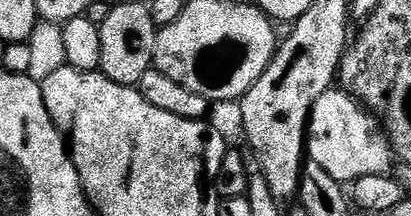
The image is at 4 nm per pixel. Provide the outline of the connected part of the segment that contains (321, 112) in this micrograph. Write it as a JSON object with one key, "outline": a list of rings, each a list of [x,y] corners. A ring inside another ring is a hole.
{"outline":[[[340,88],[326,91],[318,104],[314,104],[308,121],[306,154],[310,161],[330,172],[330,176],[342,184],[353,184],[364,176],[387,175],[394,163],[392,147],[388,145],[380,123]]]}

